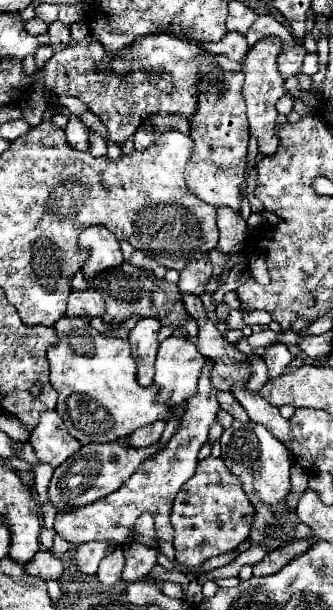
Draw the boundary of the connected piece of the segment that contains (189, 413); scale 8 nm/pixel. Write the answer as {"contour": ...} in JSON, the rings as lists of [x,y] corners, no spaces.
{"contour":[[[205,361],[203,373],[199,377],[199,391],[187,401],[185,413],[181,417],[181,429],[177,431],[177,435],[173,435],[169,445],[165,445],[165,449],[161,453],[157,453],[157,457],[143,461],[143,465],[125,481],[125,485],[121,485],[121,489],[109,493],[109,497],[103,497],[101,501],[95,501],[93,505],[85,505],[81,509],[57,511],[53,529],[63,539],[67,539],[73,545],[101,541],[101,539],[113,541],[117,545],[125,545],[131,541],[135,519],[141,513],[149,511],[155,519],[157,539],[163,539],[167,543],[173,541],[173,527],[169,521],[173,499],[179,493],[179,489],[183,487],[183,483],[193,477],[197,461],[199,461],[197,453],[199,453],[201,445],[207,441],[209,427],[213,425],[215,415],[219,411],[219,403],[215,399],[217,389],[213,389],[213,385],[211,385],[211,369],[213,369],[213,361]]]}

